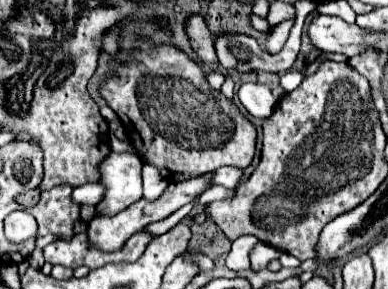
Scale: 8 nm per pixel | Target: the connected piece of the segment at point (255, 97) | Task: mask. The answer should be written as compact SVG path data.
M245 83L241 85L239 93L237 93L241 105L249 111L249 115L259 117L259 119L267 119L271 117L273 109L275 109L275 97L271 95L271 89L267 85L261 83Z

